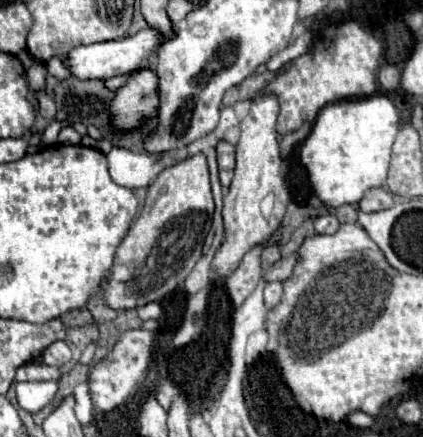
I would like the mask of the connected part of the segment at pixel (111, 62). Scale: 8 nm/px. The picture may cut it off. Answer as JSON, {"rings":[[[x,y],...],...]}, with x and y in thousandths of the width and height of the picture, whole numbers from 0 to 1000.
{"rings":[[[352,59],[329,69],[319,82],[300,82],[291,92],[272,92],[272,96],[234,96],[234,101],[215,101],[215,105],[187,105],[177,114],[168,114],[163,133],[149,142],[154,156],[163,156],[163,165],[177,178],[267,178],[281,169],[310,169],[314,160],[343,156],[352,128],[390,96],[390,78],[376,73],[371,64]]]}

